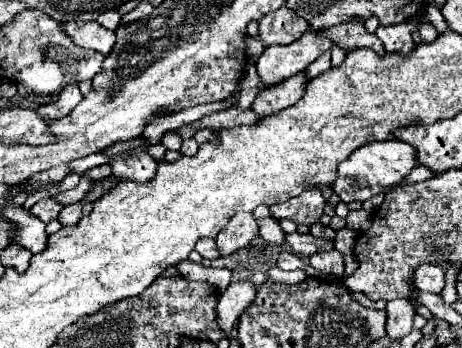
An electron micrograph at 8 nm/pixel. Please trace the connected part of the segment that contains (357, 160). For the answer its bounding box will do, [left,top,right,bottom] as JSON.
[333,140,419,202]

